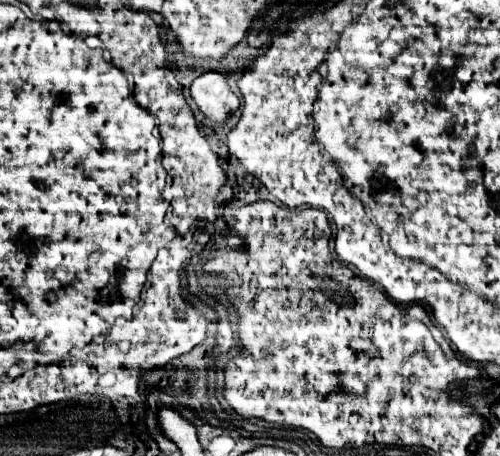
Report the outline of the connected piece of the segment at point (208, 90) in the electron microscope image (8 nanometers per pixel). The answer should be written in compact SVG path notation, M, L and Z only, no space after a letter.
M205 72L191 84L191 98L199 110L213 121L226 120L239 107L237 94L229 88L227 76L221 72Z

